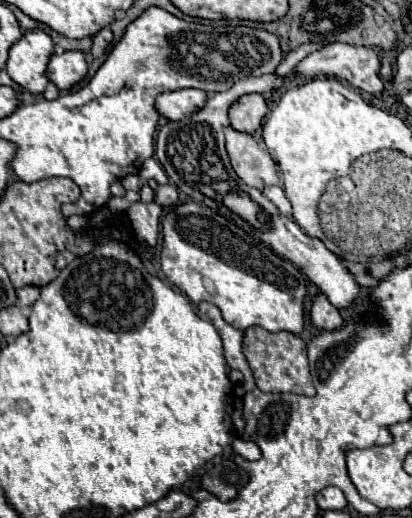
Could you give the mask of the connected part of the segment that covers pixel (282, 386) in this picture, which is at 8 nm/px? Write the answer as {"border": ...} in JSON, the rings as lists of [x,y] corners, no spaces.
{"border":[[[250,327],[244,335],[244,355],[252,367],[256,385],[264,393],[296,393],[296,395],[314,395],[316,389],[312,385],[312,375],[306,357],[306,343],[290,333],[278,331],[270,333],[262,327]]]}

